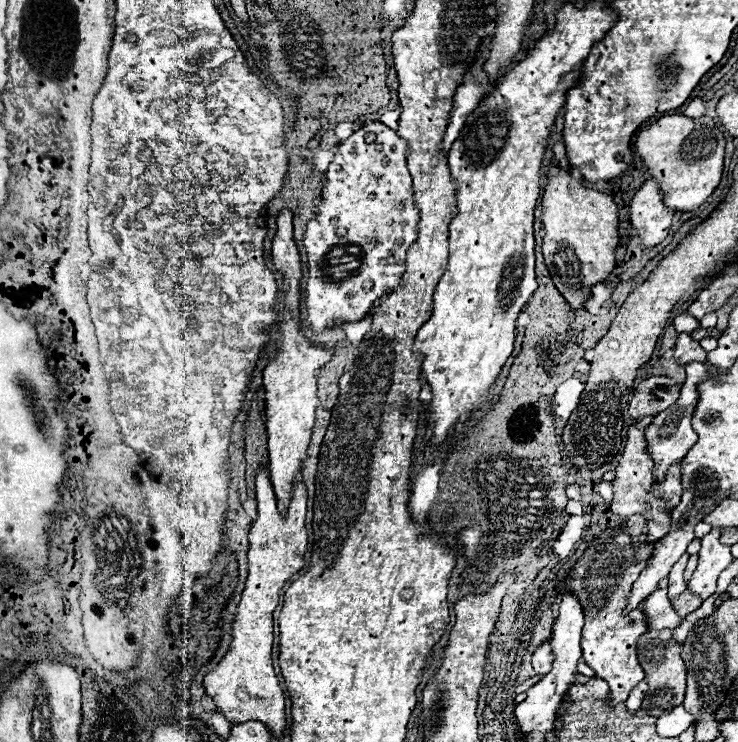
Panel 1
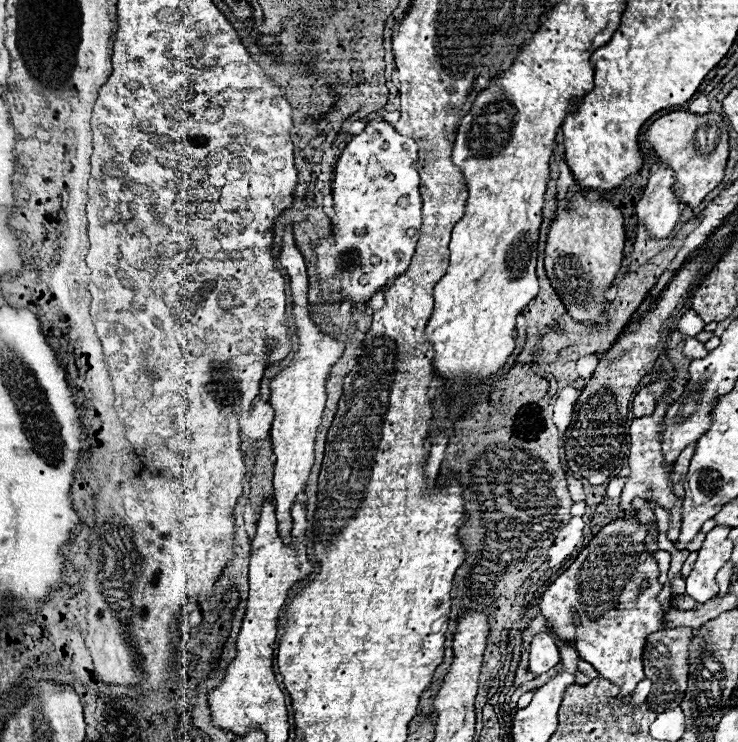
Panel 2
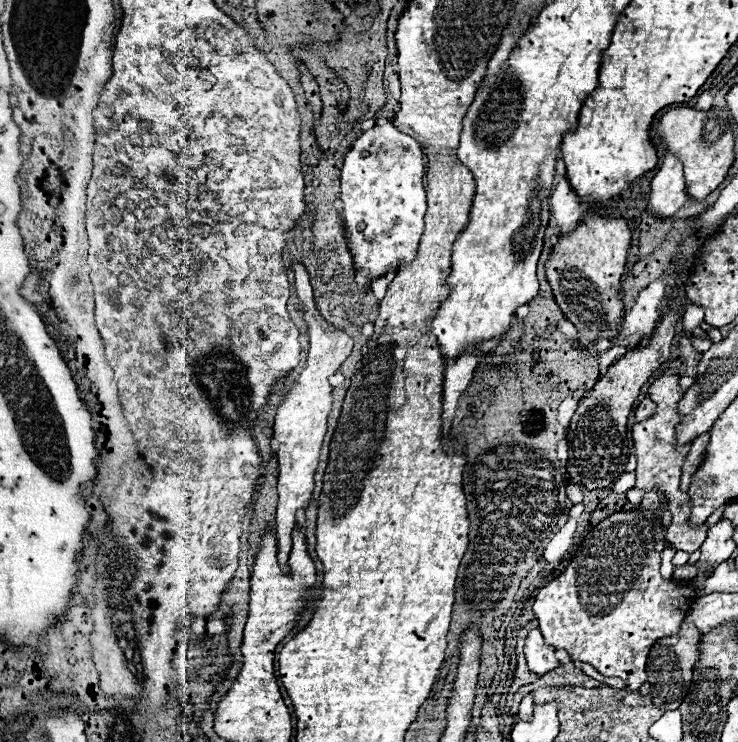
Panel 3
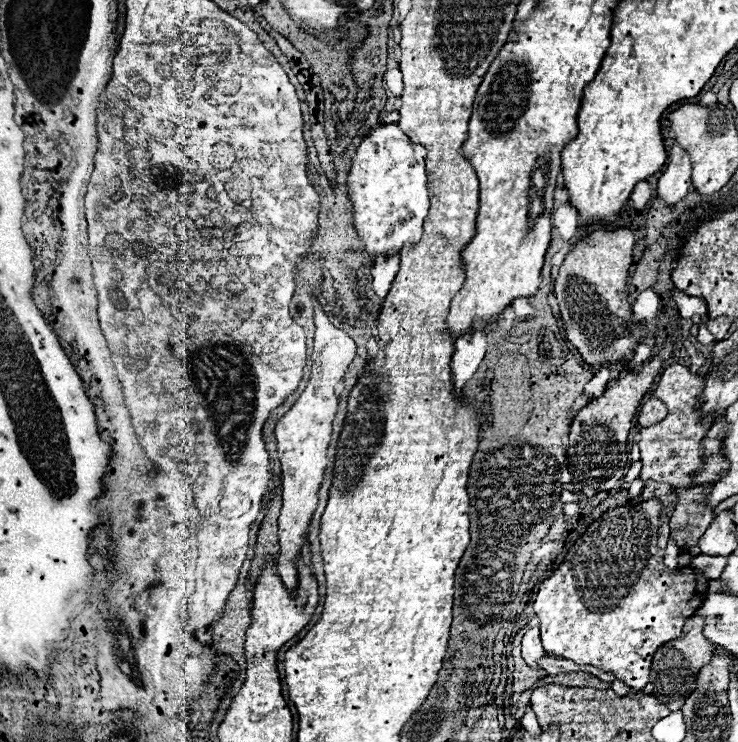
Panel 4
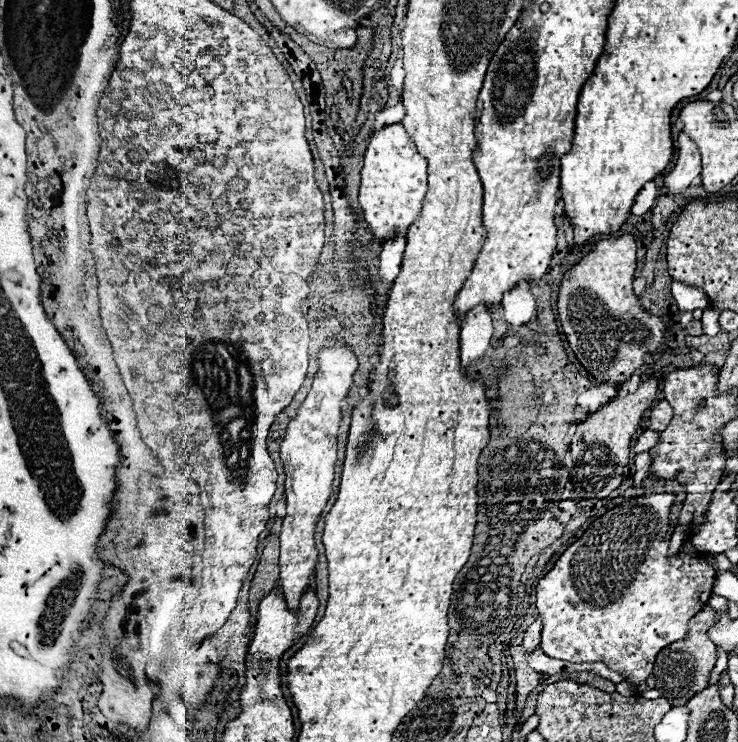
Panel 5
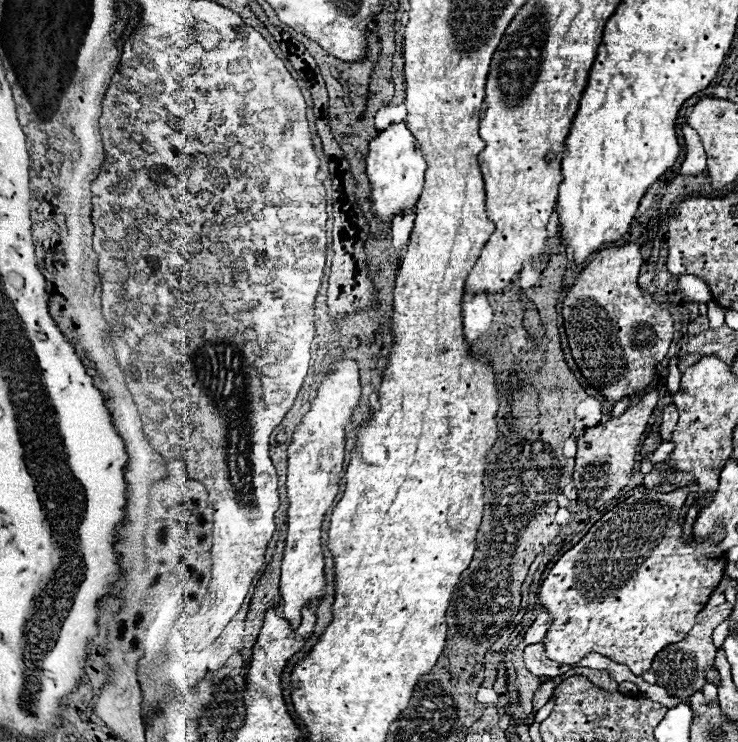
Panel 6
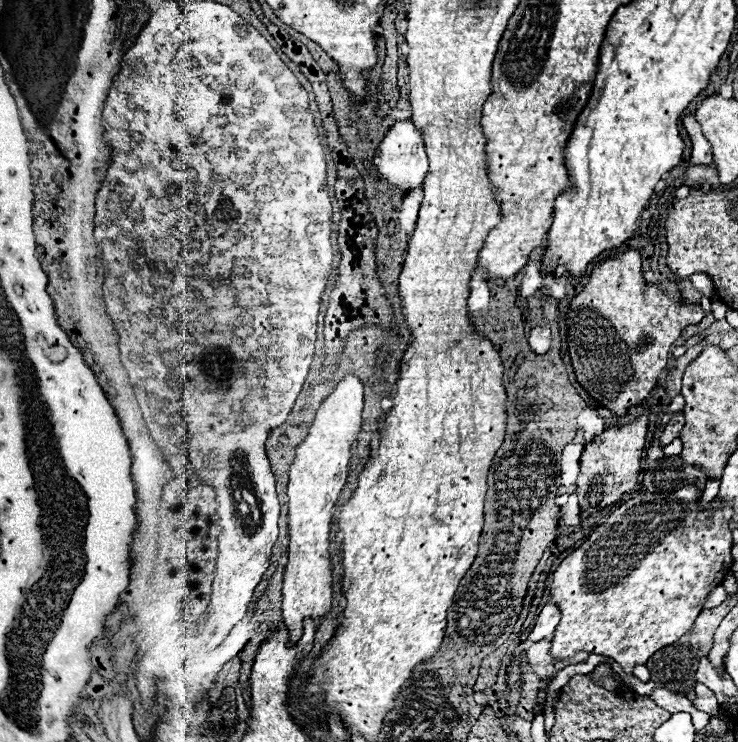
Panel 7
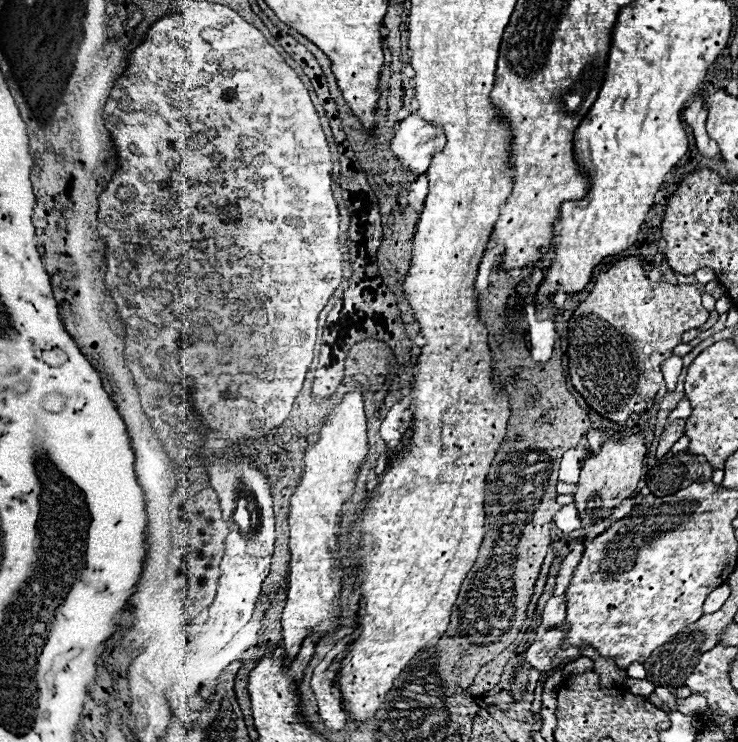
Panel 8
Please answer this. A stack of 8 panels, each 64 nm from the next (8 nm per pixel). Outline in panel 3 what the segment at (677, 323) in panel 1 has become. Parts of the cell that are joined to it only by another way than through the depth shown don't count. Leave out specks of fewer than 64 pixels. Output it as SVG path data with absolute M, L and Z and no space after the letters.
M688 302L684 318L682 318L682 324L684 324L684 330L688 334L692 334L696 328L700 328L704 324L704 312L702 312L702 308L698 304Z

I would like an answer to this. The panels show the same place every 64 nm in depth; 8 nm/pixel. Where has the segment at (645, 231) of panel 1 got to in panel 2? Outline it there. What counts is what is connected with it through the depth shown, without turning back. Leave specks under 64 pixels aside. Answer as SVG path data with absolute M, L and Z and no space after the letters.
M666 166L656 168L648 178L640 200L636 202L636 218L646 226L646 232L654 240L668 238L680 216L680 204L672 192L672 174L674 172Z

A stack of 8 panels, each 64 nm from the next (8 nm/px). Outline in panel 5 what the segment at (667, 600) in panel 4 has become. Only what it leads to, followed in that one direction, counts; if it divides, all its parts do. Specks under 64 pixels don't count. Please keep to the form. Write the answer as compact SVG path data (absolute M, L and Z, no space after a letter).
M672 494L634 496L596 518L560 556L556 566L536 586L544 654L564 662L604 662L610 670L624 674L628 684L640 686L652 674L656 654L686 636L690 618L706 606L712 594L716 572L708 562L700 560L700 554L688 556L680 552L668 558L670 534L666 528L670 528L670 518L666 514L674 502L676 496Z

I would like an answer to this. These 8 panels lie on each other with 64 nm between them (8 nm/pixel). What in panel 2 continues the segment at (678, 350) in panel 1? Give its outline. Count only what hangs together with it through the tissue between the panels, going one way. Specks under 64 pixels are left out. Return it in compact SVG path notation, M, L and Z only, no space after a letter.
M686 336L686 338L684 338L682 354L684 354L688 360L698 360L698 358L704 358L704 356L706 356L706 350L704 350L702 342L698 342L698 340Z

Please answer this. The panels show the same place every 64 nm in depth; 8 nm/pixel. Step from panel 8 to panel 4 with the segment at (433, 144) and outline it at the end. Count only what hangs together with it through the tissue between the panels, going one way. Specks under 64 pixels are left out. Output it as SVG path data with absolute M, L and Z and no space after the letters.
M382 124L372 130L352 156L350 172L346 174L352 224L364 244L364 254L368 254L372 262L380 256L400 254L422 236L422 224L428 214L424 156L426 150L412 142L396 124Z

